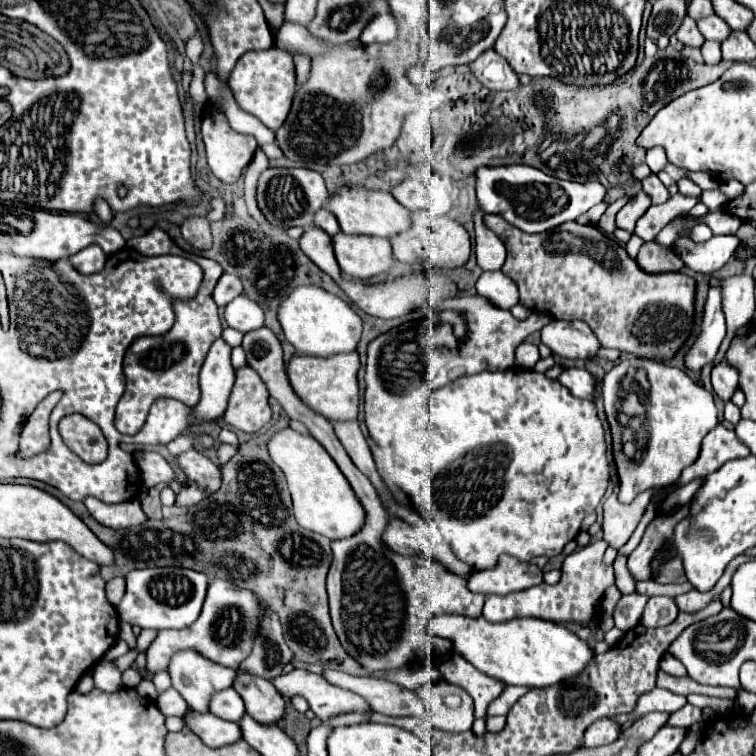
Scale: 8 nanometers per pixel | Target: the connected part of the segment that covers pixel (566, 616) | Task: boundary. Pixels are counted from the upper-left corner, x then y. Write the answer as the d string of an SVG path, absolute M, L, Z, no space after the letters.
M598 539L586 545L582 551L570 553L562 563L562 577L556 585L540 583L532 589L508 593L508 595L488 595L484 603L482 615L488 621L508 621L514 617L538 617L544 621L560 623L578 623L578 637L582 641L590 641L594 637L594 627L590 625L598 619L598 601L602 599L604 591L614 585L614 569L612 565L604 565L602 557L608 549L608 543Z

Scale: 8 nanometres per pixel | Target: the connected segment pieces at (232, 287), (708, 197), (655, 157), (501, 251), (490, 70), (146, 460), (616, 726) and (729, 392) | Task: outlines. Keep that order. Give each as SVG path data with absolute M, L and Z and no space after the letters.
M224 273L220 277L220 281L216 283L216 289L214 289L214 301L216 301L216 305L224 307L224 305L228 305L238 295L242 295L242 281L236 275Z
M716 187L716 189L708 189L702 193L702 203L710 209L710 211L720 211L728 205L728 197Z
M650 149L650 151L646 153L646 165L648 165L654 173L660 173L666 163L668 163L668 161L666 161L664 149Z
M474 211L474 231L476 231L476 259L478 259L478 265L484 269L484 271L496 271L504 265L504 259L506 259L506 249L504 249L504 243L500 241L500 237L490 231L486 225L484 225L484 213L482 211Z
M494 49L484 51L468 67L478 77L478 81L490 91L512 91L520 85L512 67Z
M142 451L140 455L136 455L136 463L138 463L138 469L142 473L144 485L148 489L154 487L154 485L158 485L158 483L170 483L170 481L174 481L172 479L174 469L158 453L146 453L146 451Z
M600 719L584 733L584 747L602 747L614 743L622 735L622 725L612 719Z
M724 361L718 363L712 369L712 387L714 387L714 393L724 403L730 401L730 397L734 395L736 387L738 387L738 373L734 373L734 369L730 369L730 365L726 365Z

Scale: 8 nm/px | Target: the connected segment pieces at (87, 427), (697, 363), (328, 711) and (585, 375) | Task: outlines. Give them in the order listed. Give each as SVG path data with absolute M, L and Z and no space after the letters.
M81 414L65 416L60 421L60 435L70 451L84 463L102 463L106 459L106 441L101 429Z
M710 287L702 317L702 329L694 345L684 355L684 369L700 371L706 363L714 361L724 337L726 337L726 321L722 313L720 291L718 287Z
M294 669L286 675L274 677L272 683L282 695L306 697L306 701L310 703L310 709L322 721L328 721L330 717L340 715L340 713L370 709L368 703L360 695L346 691L342 687L336 687L328 683L324 677L314 675L306 669Z
M564 369L558 377L558 383L570 391L570 395L578 399L590 399L594 393L592 375L586 369Z

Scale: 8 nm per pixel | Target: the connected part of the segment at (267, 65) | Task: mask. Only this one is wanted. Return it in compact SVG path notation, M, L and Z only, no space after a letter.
M276 45L266 51L248 51L238 59L226 83L232 89L236 103L246 113L258 117L268 129L276 131L286 121L296 91L296 73L294 73L292 55Z

